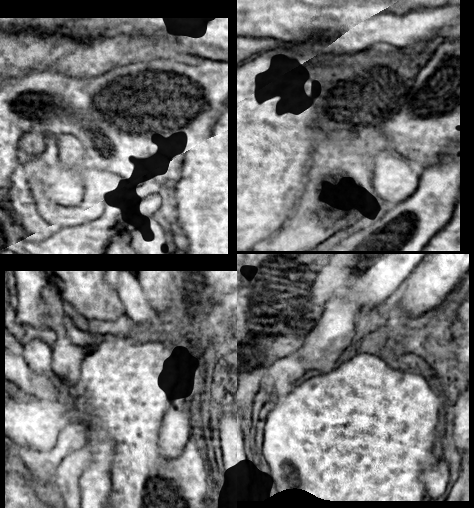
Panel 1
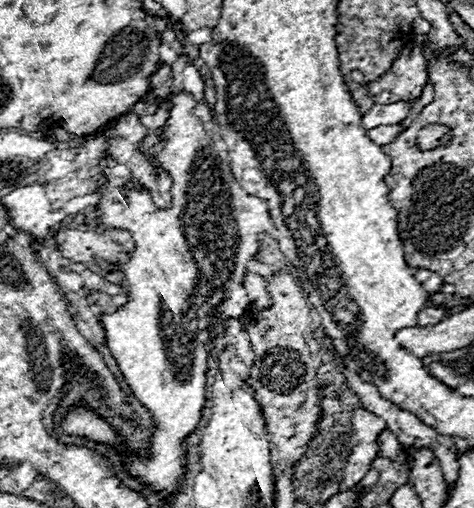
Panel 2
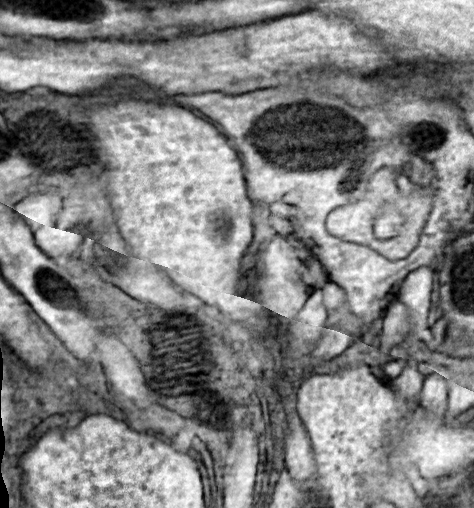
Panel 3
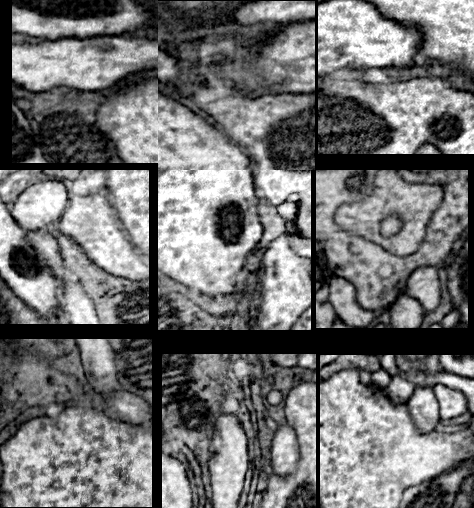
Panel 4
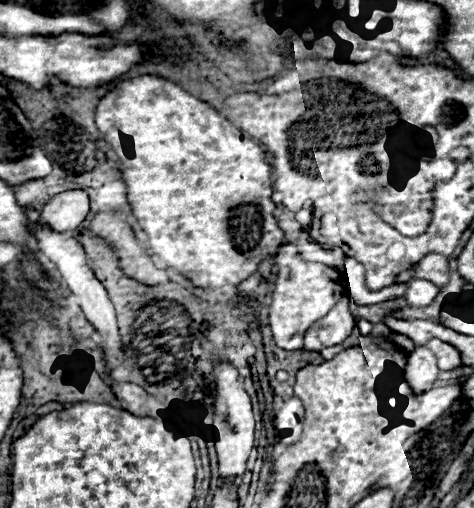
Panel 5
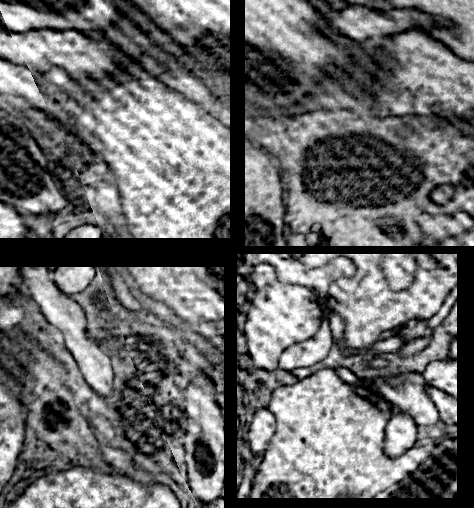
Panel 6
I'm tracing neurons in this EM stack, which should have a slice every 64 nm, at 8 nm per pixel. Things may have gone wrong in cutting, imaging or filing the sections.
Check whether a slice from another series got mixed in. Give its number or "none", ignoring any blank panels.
2

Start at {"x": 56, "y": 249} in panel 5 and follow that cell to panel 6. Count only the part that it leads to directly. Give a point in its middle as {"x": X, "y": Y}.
{"x": 66, "y": 315}

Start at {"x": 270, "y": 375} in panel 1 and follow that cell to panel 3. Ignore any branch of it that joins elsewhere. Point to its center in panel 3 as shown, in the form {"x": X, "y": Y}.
{"x": 171, "y": 424}

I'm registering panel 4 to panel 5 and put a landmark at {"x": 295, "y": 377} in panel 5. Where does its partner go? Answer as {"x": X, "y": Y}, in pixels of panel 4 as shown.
{"x": 286, "y": 395}

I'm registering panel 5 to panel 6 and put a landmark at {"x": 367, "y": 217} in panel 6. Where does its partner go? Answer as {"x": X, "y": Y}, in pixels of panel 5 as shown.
{"x": 347, "y": 163}

